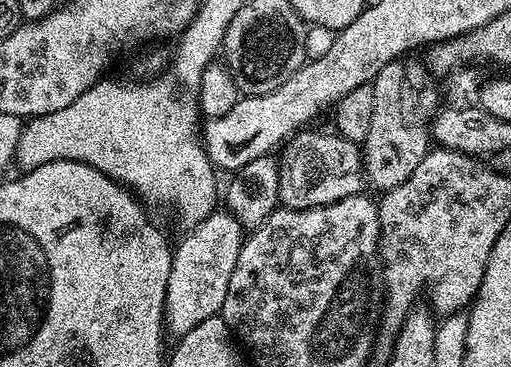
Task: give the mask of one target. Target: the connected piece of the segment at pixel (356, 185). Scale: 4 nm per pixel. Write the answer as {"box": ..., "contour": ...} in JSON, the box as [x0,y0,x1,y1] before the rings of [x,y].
{"box":[278,128,365,209],"contour":[[[306,128],[300,130],[294,134],[287,141],[287,144],[283,147],[283,154],[280,155],[279,159],[279,172],[280,176],[280,190],[278,191],[279,203],[286,208],[290,209],[314,209],[316,206],[330,205],[334,201],[340,201],[348,196],[359,195],[365,185],[365,173],[362,171],[362,153],[359,145],[354,144],[348,139],[343,138],[343,136],[338,135],[336,132],[331,132],[328,134],[326,132],[316,132],[312,130],[313,128]]]}

